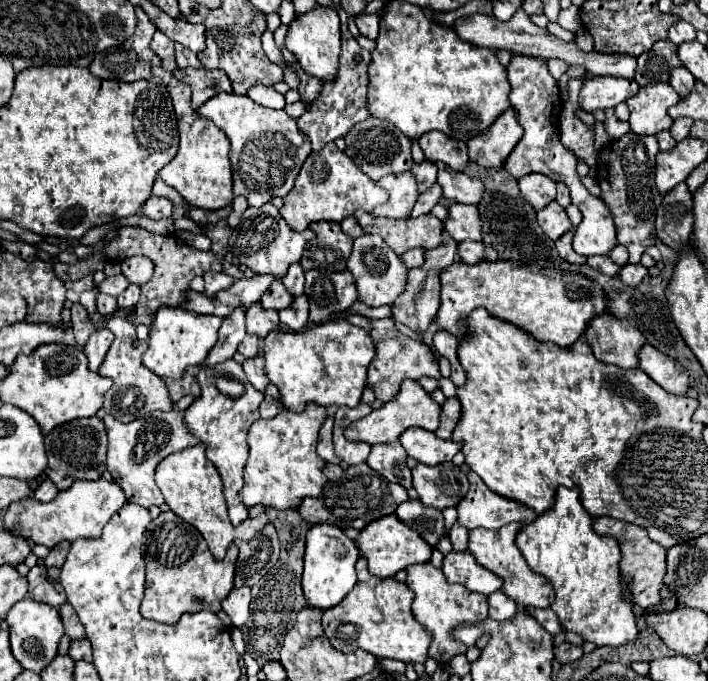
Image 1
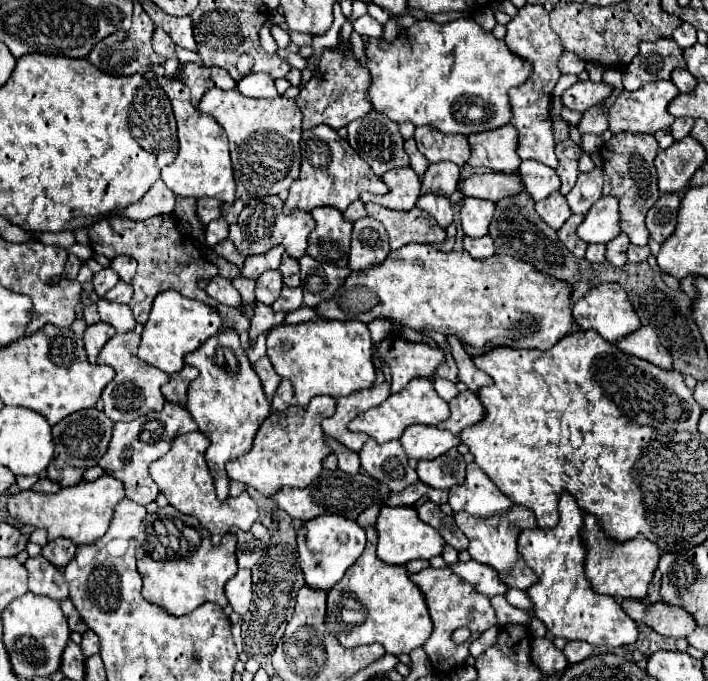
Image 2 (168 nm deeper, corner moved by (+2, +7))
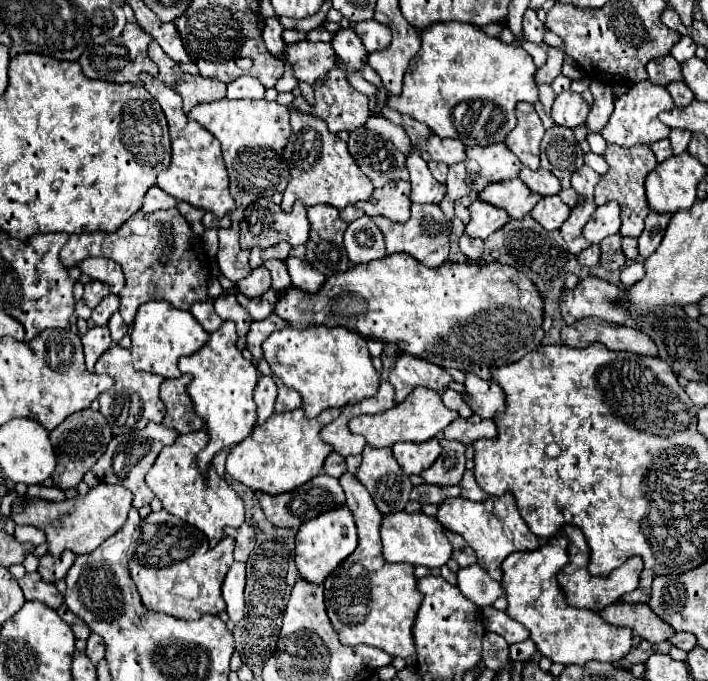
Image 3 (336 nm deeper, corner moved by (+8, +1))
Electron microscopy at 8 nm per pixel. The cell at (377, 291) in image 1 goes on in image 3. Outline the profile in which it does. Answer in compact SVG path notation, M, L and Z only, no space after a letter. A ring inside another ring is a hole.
M368 215L352 221L344 233L344 247L354 265L386 257L384 237Z

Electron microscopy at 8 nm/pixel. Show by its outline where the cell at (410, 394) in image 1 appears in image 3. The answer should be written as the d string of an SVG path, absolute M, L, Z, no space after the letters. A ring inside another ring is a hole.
M416 387L402 403L396 403L392 409L380 413L380 415L358 415L348 423L348 429L356 435L362 435L372 447L392 447L398 441L414 441L422 443L438 433L444 431L454 419L458 417L456 411L448 409L440 395L426 387Z

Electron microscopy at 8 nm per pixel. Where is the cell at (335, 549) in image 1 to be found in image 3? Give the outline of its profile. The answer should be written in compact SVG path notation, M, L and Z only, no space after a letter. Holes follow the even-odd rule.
M348 507L334 509L330 513L322 513L322 517L314 517L300 525L296 533L296 567L300 577L310 583L324 583L326 577L358 547L356 525Z

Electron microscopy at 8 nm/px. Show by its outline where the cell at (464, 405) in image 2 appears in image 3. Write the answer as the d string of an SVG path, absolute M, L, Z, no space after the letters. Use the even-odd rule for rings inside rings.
M472 415L468 419L458 417L456 421L450 423L450 427L444 429L444 437L470 445L482 437L496 437L496 425L492 419L484 419L478 415Z

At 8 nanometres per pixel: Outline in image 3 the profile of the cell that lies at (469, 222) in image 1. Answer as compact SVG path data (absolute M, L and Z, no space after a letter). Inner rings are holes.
M478 199L468 209L470 209L470 221L464 229L468 237L486 239L490 233L494 233L494 229L500 229L508 221L506 211L496 209L494 205L486 205L484 201Z

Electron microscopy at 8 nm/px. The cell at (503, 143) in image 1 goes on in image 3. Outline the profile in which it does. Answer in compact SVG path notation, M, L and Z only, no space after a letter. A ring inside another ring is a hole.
M494 143L494 145L486 145L486 147L468 147L466 149L466 159L460 165L452 165L448 171L448 195L444 197L440 209L446 213L446 217L452 221L454 219L454 199L468 195L468 193L480 193L488 183L496 183L496 181L506 181L506 179L516 179L520 171L520 161L518 157L506 147L506 143Z

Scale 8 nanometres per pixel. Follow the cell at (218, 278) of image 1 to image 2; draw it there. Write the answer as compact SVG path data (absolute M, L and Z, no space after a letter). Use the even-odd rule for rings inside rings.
M214 277L214 279L210 281L210 285L206 287L206 293L208 293L210 297L214 297L214 299L216 299L218 303L222 303L222 305L242 309L242 299L240 299L240 293L232 287L230 279Z

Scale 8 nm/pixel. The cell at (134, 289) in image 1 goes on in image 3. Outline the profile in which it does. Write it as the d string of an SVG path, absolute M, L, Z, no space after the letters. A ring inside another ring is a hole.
M108 295L106 299L102 299L96 309L92 311L92 319L96 325L108 325L108 319L112 317L114 311L118 311L118 305L120 305L120 297L118 295Z

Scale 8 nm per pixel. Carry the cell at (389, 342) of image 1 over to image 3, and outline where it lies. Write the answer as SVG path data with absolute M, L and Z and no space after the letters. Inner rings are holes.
M400 355L390 369L390 385L394 387L394 401L400 403L414 387L424 385L428 389L442 389L452 381L452 377L438 365L430 365L430 361L422 361L418 357Z

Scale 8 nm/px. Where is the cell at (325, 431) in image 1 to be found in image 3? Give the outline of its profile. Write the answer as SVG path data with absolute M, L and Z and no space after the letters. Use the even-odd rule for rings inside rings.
M344 473L340 485L346 493L348 509L354 515L358 527L358 549L334 571L324 583L326 611L338 639L346 647L370 645L386 651L392 657L410 657L416 653L412 627L422 603L422 593L416 589L414 567L406 563L386 563L382 561L382 543L380 543L380 521L382 513L376 509L366 487L352 475Z

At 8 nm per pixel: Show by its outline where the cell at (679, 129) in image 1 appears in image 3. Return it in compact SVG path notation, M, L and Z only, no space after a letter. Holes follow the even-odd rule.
M672 129L670 131L670 143L672 143L672 153L674 155L678 155L678 153L682 153L682 151L686 151L686 145L688 145L688 141L690 141L690 131L682 131L682 129Z

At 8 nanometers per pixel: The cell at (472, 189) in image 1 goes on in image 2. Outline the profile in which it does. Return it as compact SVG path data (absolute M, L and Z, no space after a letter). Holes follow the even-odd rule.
M480 173L472 175L462 183L464 197L480 197L490 201L500 201L504 197L512 197L524 191L524 183L518 173Z

